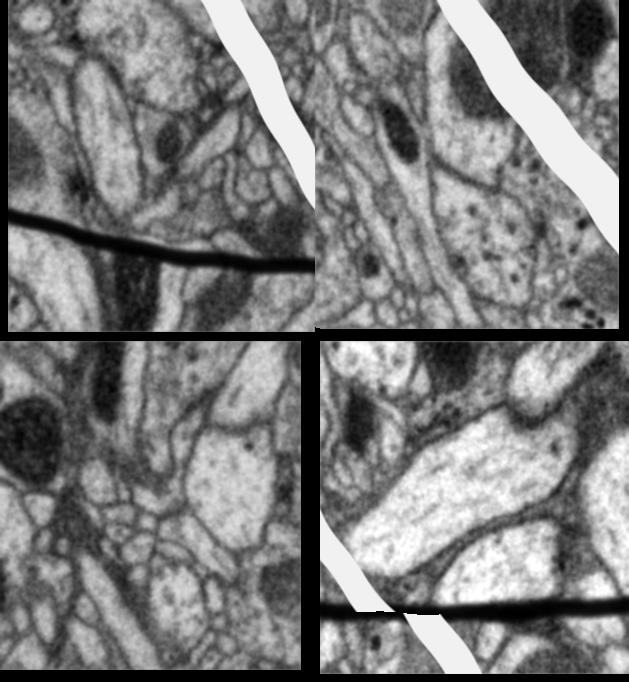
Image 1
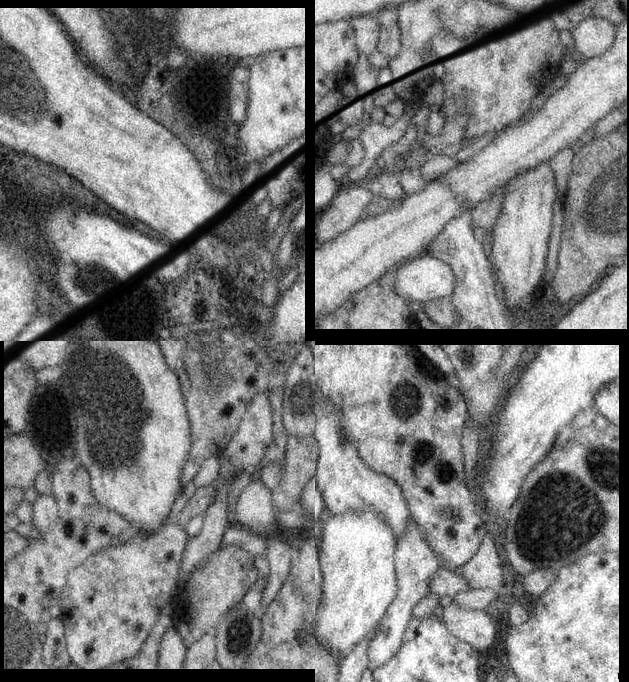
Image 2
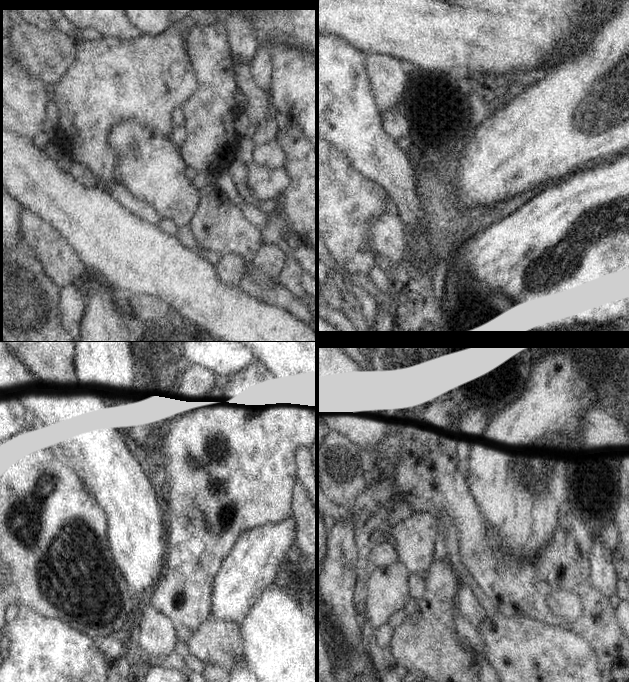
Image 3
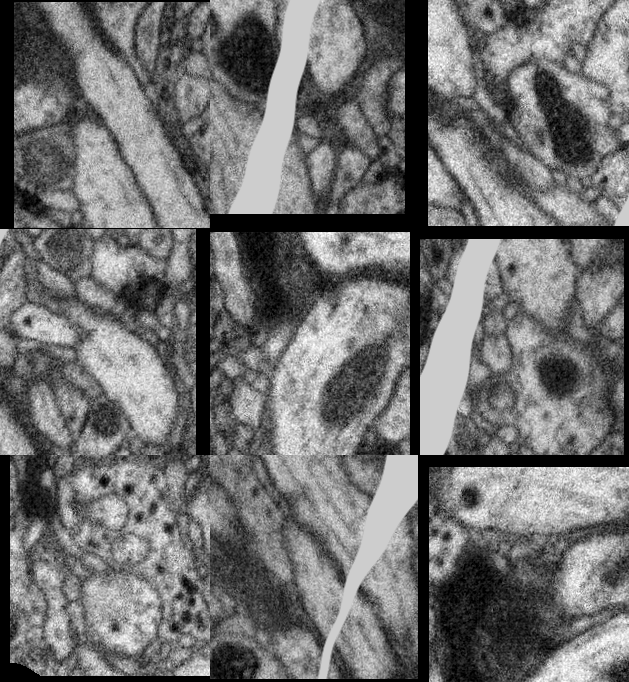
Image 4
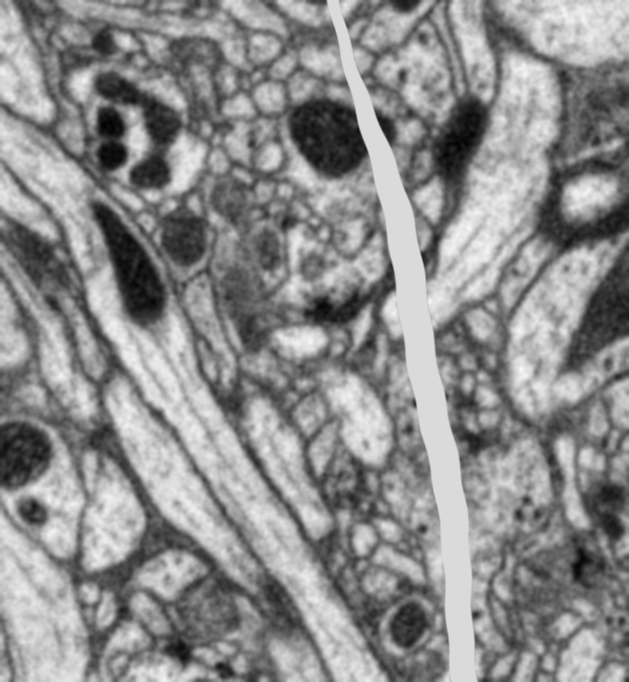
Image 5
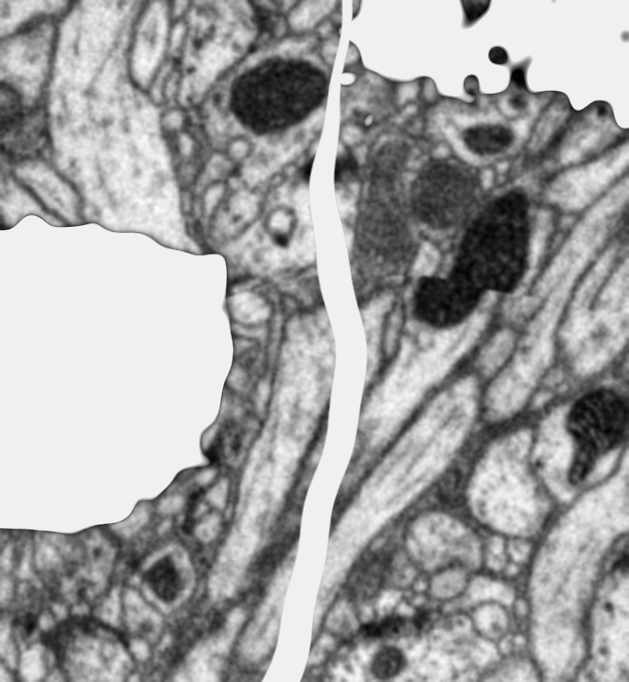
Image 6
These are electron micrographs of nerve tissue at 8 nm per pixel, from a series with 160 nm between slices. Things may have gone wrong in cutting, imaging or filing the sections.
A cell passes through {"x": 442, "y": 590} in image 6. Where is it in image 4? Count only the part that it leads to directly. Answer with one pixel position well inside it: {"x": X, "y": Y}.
{"x": 350, "y": 120}

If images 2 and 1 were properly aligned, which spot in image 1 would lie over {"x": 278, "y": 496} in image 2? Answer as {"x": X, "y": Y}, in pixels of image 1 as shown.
{"x": 342, "y": 107}

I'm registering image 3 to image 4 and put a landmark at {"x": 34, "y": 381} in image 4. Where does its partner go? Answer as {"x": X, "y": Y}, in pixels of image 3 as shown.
{"x": 259, "y": 415}

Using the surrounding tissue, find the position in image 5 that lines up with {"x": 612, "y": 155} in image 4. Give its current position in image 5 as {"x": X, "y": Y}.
{"x": 191, "y": 166}

